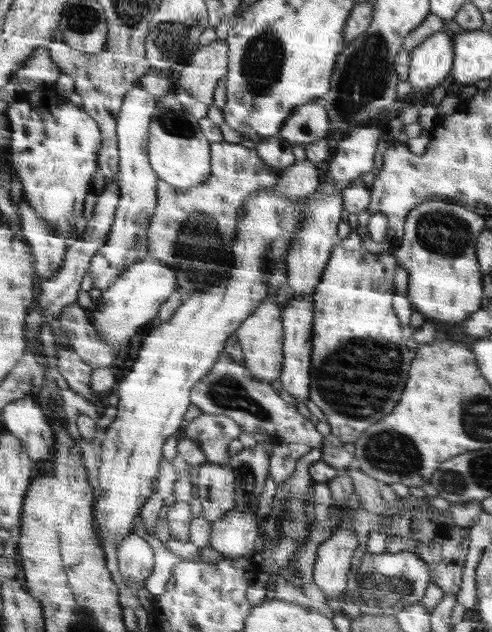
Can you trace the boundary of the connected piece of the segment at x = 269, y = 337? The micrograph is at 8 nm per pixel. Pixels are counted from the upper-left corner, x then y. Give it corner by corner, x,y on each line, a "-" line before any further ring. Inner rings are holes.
269,296
235,330
244,356
243,365
257,381
271,384
271,381
280,377
281,371
284,369
283,330
285,329
284,324
281,323
281,314
283,314
281,313
281,305
275,301
273,296

